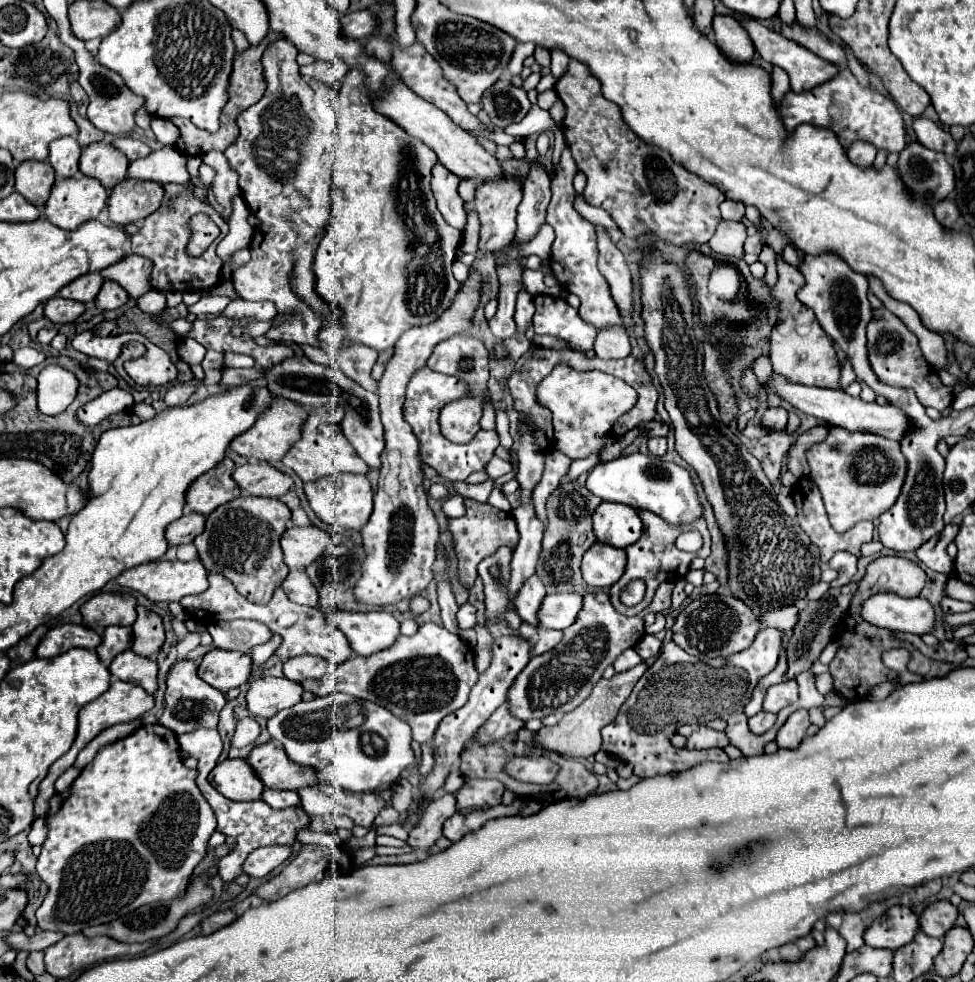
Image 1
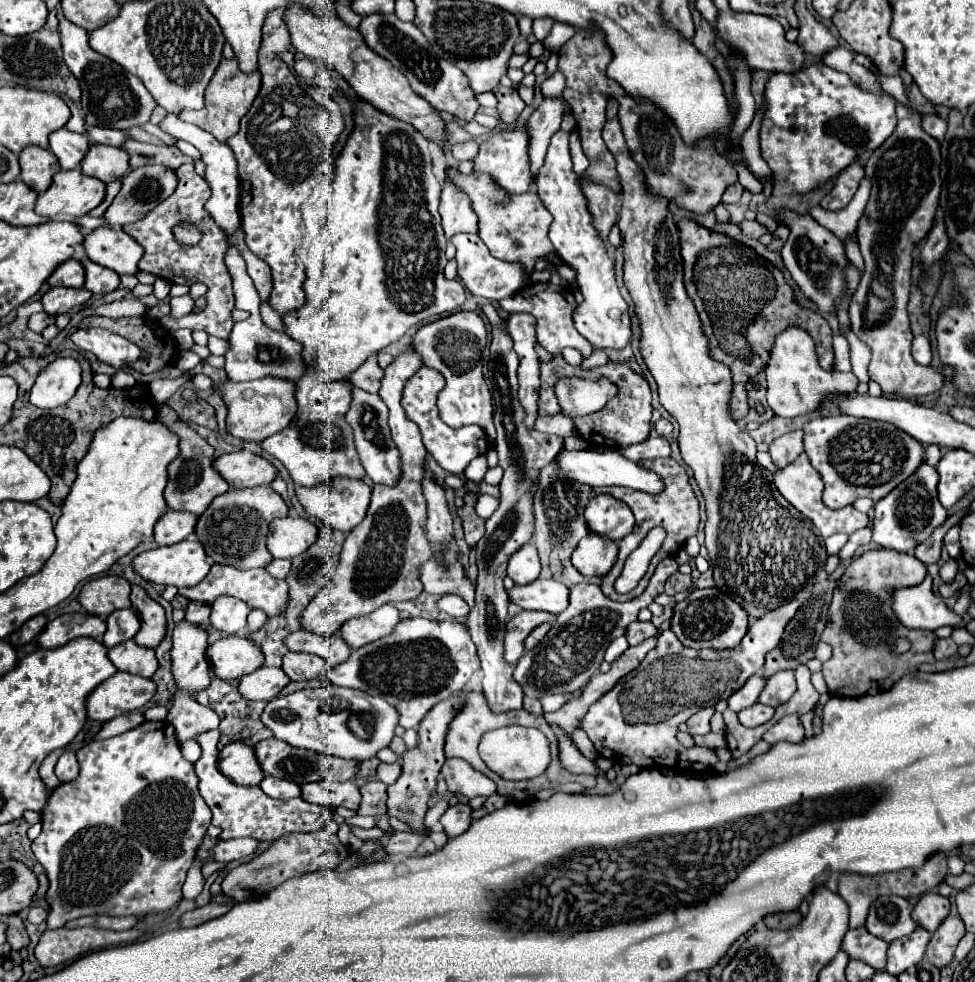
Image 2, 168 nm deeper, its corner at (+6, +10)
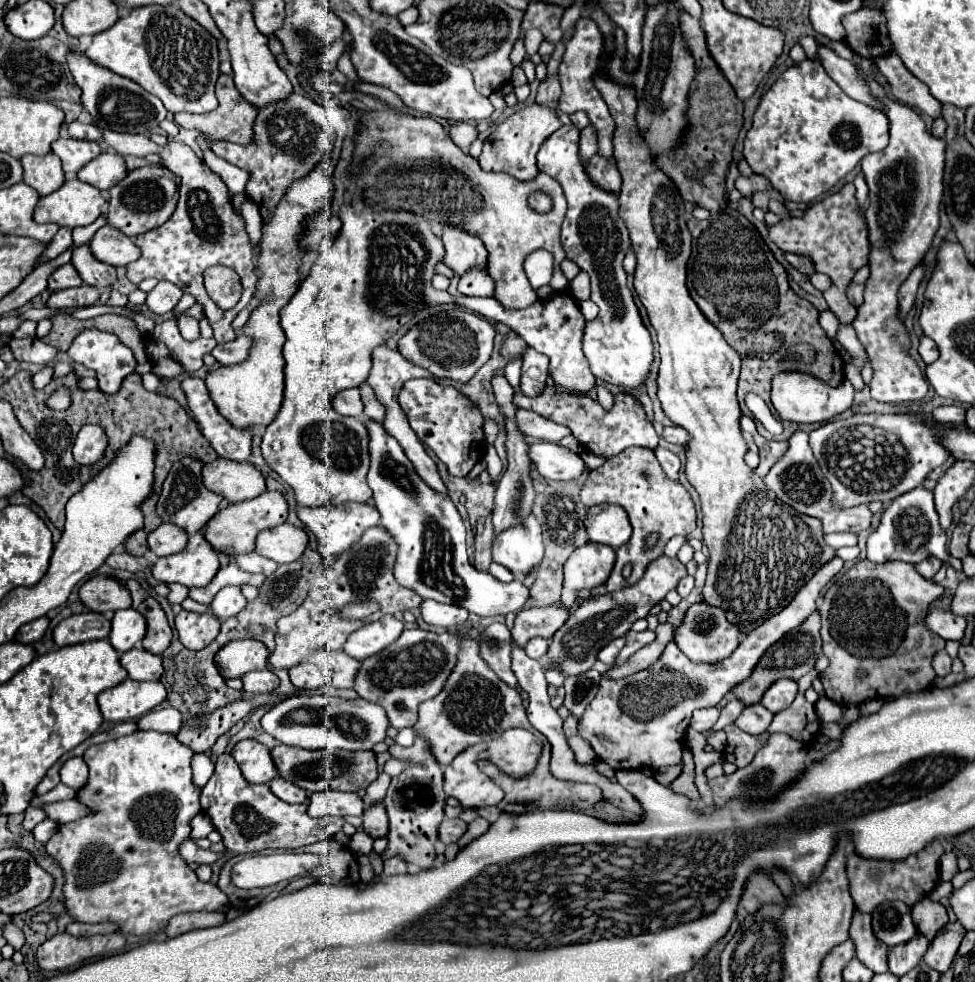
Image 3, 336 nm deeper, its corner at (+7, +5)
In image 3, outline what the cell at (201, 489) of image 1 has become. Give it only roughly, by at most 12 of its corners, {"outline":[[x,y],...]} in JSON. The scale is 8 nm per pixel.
{"outline":[[194,456],[174,462],[156,512],[196,534],[224,500]]}

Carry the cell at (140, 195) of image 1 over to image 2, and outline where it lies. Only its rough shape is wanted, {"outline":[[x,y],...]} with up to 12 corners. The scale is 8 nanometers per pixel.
{"outline":[[143,165],[123,177],[105,211],[115,225],[135,223],[175,191],[175,171]]}

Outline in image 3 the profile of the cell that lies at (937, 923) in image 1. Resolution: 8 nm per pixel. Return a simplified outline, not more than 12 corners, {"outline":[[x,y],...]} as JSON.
{"outline":[[922,898],[912,906],[918,932],[932,940],[948,924],[940,902]]}

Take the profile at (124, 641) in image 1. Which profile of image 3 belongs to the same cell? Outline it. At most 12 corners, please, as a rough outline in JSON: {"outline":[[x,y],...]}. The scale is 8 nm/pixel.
{"outline":[[134,608],[112,618],[110,644],[118,654],[146,634],[146,620]]}

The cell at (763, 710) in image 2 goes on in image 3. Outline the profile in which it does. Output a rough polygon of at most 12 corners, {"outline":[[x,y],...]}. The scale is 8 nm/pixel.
{"outline":[[760,704],[746,706],[736,726],[748,734],[762,734],[772,712]]}

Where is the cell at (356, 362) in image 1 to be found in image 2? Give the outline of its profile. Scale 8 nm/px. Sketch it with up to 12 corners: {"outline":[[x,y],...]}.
{"outline":[[377,355],[349,377],[355,387],[377,393],[383,369]]}

